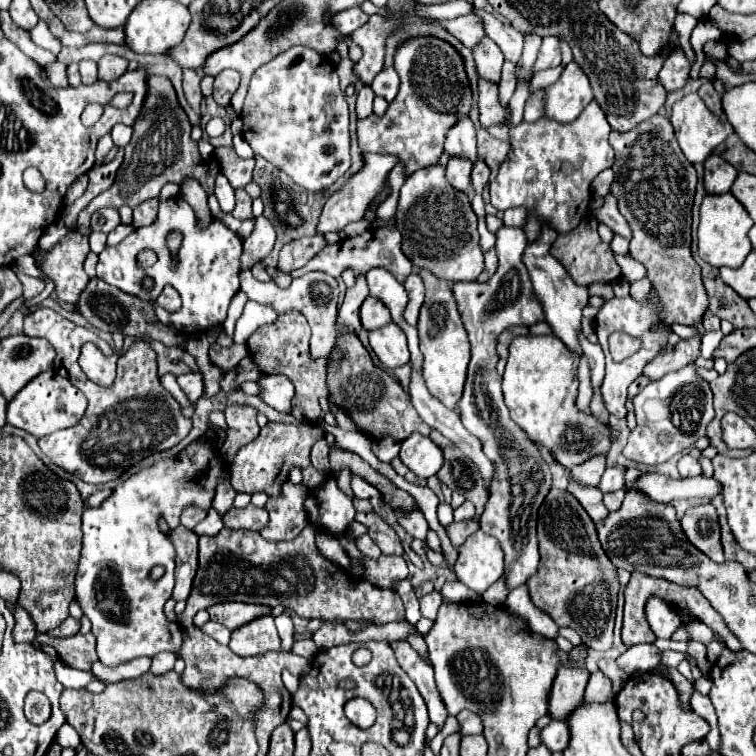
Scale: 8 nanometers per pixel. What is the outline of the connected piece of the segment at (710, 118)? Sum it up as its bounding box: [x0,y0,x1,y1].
[671,93,733,163]

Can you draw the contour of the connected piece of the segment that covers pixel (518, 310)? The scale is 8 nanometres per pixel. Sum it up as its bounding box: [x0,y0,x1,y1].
[453,227,551,589]

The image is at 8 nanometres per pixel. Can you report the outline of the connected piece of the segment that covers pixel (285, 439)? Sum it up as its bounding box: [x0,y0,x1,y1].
[231,423,323,497]

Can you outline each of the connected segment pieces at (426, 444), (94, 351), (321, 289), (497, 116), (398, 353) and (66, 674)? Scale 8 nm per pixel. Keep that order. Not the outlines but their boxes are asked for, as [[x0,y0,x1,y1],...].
[[399,433,443,479],[81,343,117,387],[240,270,339,359],[477,77,505,129],[369,321,409,369],[55,663,93,689]]

